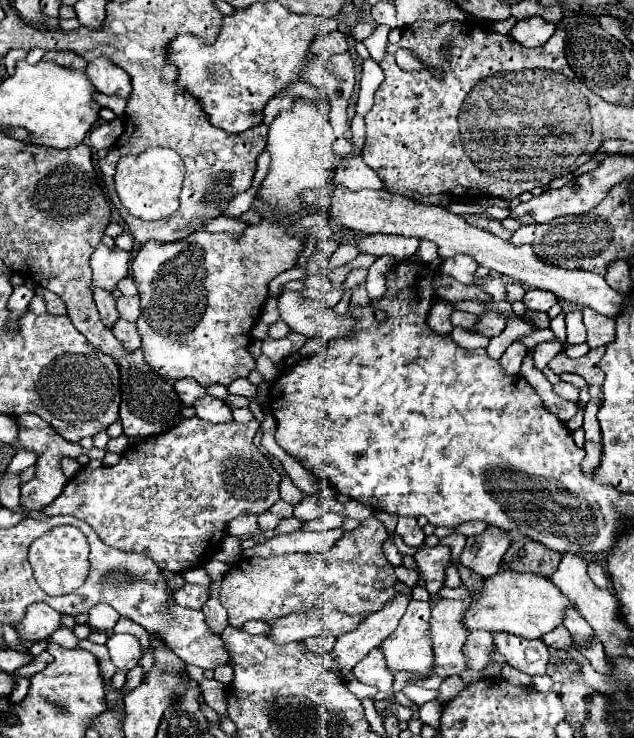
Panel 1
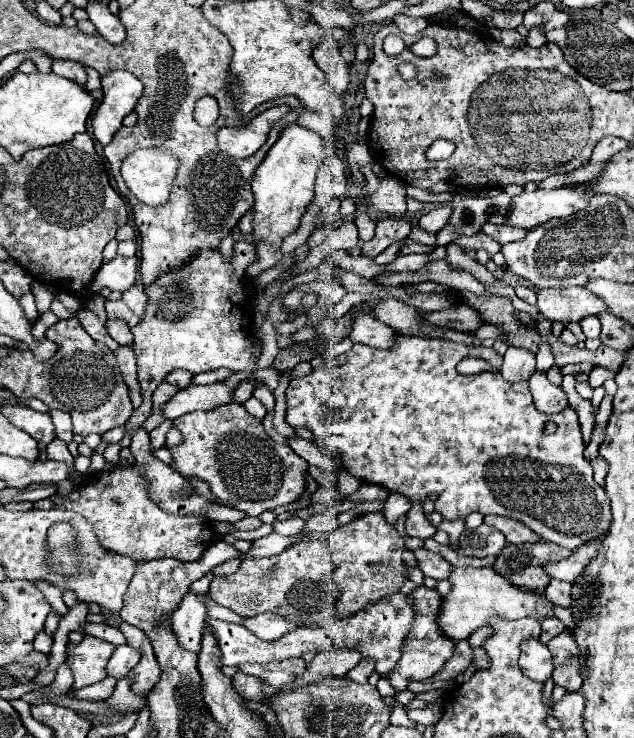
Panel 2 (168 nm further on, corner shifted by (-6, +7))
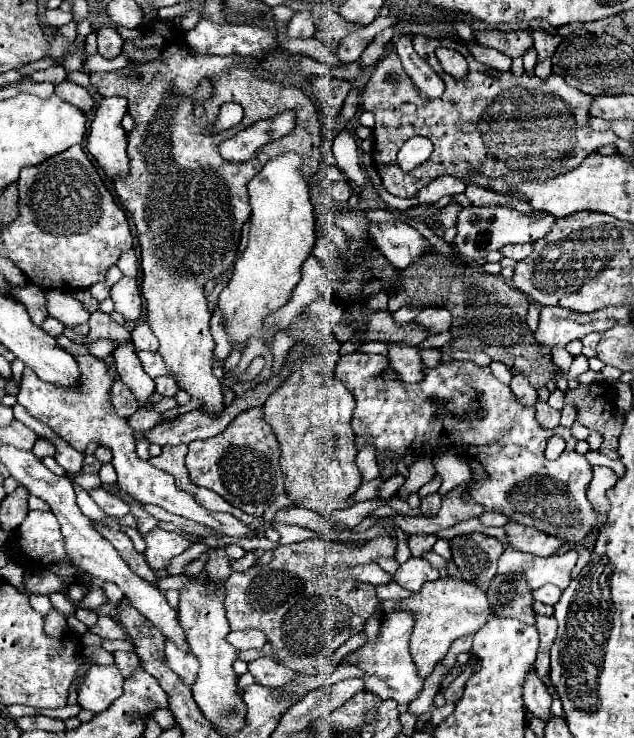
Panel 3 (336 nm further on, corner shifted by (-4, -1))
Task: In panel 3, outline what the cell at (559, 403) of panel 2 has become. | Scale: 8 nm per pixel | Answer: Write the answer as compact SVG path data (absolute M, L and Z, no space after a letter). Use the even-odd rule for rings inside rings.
M537 400L535 408L537 408L537 420L541 422L543 428L555 428L555 426L559 424L561 410L551 408L551 406L549 406L547 402L543 402L543 400Z

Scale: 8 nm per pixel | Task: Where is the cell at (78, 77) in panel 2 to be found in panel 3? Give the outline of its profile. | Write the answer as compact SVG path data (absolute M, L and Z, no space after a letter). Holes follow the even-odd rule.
M63 80L61 84L57 84L55 94L59 98L67 100L69 104L77 106L83 112L89 112L93 108L93 104L95 104L95 100L89 96L89 92L85 88L81 88L81 86L77 86L75 82L69 82L69 80Z

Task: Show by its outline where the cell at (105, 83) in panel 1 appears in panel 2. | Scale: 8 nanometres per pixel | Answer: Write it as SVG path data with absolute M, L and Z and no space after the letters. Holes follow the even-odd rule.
M111 72L101 78L103 100L93 114L93 136L101 146L107 146L115 132L121 128L121 120L133 112L139 96L143 94L143 84L135 80L129 72Z

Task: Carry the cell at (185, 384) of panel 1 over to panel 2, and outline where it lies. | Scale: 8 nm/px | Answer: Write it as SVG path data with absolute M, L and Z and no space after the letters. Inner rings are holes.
M175 370L175 372L169 372L169 374L167 374L165 382L177 384L179 388L187 388L187 386L191 384L191 378L193 378L191 372L187 372L187 370Z

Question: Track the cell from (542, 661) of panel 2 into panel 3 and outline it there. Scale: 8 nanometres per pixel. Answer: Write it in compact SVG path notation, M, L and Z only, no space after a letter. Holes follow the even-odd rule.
M529 670L525 680L523 680L523 690L521 690L523 702L527 706L529 712L533 712L535 716L549 720L549 706L551 706L551 696L545 688L545 684L541 682L541 678L537 676L535 670Z

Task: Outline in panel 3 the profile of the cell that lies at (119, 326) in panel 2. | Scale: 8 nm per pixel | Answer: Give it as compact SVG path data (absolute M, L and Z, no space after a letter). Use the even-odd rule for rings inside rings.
M131 342L121 344L115 352L113 352L113 360L115 360L115 368L121 376L121 380L131 388L131 392L137 396L139 402L145 402L149 398L149 394L155 390L155 382L145 374L135 348Z

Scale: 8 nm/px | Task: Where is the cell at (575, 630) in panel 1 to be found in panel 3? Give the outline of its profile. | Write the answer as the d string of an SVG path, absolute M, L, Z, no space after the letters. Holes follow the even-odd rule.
M541 586L541 588L533 590L533 598L543 602L543 604L555 606L557 600L561 598L561 588L557 588L557 586Z

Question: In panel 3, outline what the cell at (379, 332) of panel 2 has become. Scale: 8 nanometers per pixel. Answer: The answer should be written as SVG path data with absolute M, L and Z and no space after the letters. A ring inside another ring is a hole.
M389 342L387 348L387 358L391 362L391 368L403 382L417 382L421 380L421 356L415 346L409 344L399 344L399 342Z

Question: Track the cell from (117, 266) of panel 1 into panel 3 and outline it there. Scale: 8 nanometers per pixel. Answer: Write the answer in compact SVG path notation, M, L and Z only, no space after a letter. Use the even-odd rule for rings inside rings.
M123 276L119 282L115 282L111 286L111 300L115 302L115 310L127 322L135 322L141 316L143 298L141 298L141 292L139 292L135 278Z

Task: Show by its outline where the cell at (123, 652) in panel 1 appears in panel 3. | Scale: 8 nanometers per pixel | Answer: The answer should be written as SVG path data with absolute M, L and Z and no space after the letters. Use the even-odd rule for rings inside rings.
M115 664L113 666L91 666L79 690L77 702L81 704L81 708L99 714L101 710L109 708L109 704L115 698L121 696L123 682L125 678Z

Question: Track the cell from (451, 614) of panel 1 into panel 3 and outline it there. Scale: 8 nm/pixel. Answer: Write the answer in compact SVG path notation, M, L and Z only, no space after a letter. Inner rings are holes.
M405 610L385 614L385 624L381 628L379 640L373 644L365 644L363 648L359 648L357 652L345 658L349 664L355 664L361 670L365 670L365 690L381 698L391 698L397 704L411 704L419 696L419 692L423 690L423 680L417 674L417 666L409 652L409 638L413 626L415 626L415 616Z

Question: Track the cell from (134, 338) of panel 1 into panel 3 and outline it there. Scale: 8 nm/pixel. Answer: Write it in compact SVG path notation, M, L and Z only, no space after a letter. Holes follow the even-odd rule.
M117 380L111 390L113 390L113 404L115 404L115 410L119 416L129 418L131 414L137 412L137 400L135 400L133 392L129 392L129 388L121 380Z

